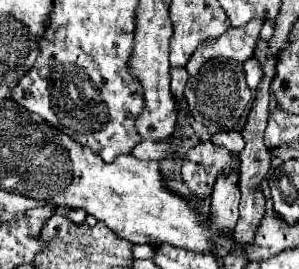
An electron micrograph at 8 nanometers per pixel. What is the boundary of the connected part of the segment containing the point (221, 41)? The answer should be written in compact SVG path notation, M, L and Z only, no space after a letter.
M255 20L241 28L229 28L227 34L221 34L219 38L209 38L189 58L185 66L187 72L197 74L199 68L211 58L229 58L229 60L245 62L255 52L255 44L257 44L261 28L263 28L263 20Z

